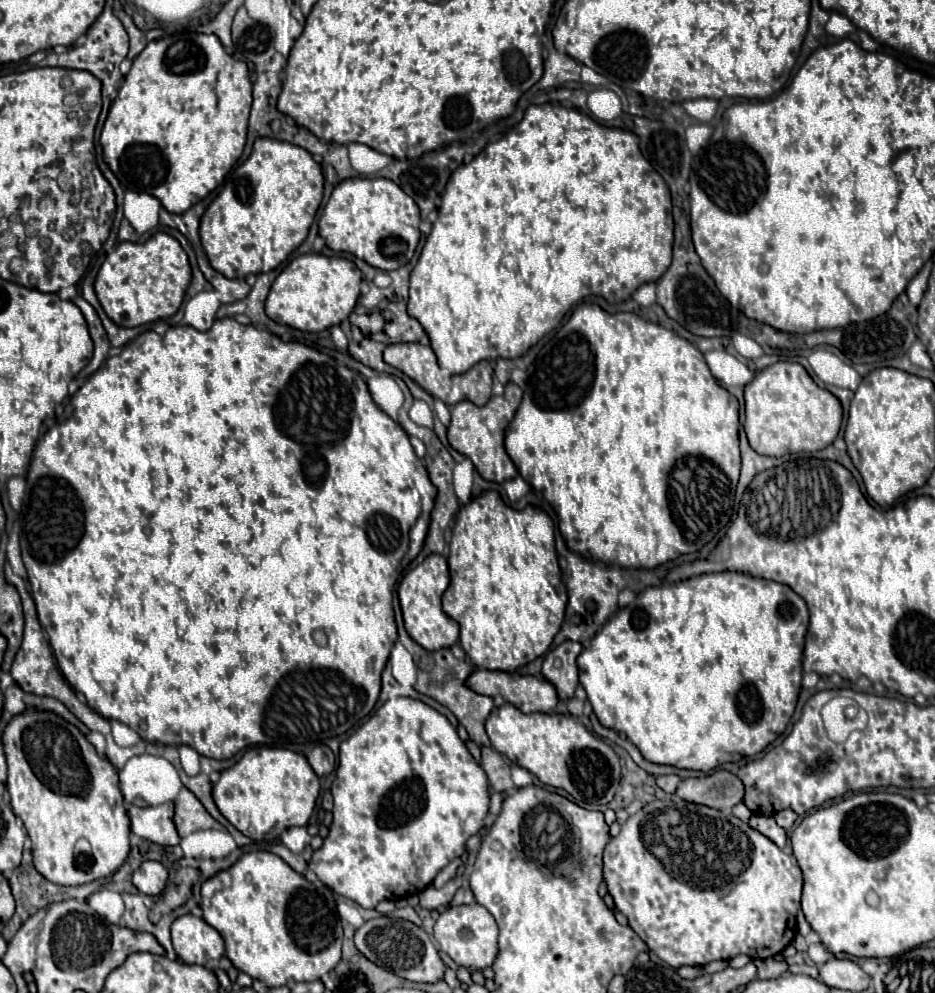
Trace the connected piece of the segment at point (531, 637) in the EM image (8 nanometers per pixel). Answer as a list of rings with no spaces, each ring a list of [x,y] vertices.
[[[486,490],[480,496],[472,498],[468,504],[460,506],[456,520],[454,520],[454,528],[452,528],[452,540],[450,540],[450,554],[448,554],[448,566],[450,566],[450,586],[446,588],[444,596],[442,596],[442,610],[454,618],[460,624],[460,644],[466,650],[466,656],[472,660],[474,666],[478,668],[488,668],[488,670],[504,670],[504,672],[516,672],[518,668],[522,668],[524,664],[528,664],[530,660],[542,656],[554,636],[558,634],[562,620],[564,620],[564,610],[568,604],[568,594],[566,594],[566,586],[560,578],[560,566],[558,566],[558,558],[556,558],[556,548],[554,548],[554,526],[550,516],[536,508],[536,506],[526,506],[524,510],[514,510],[510,508],[496,490]]]

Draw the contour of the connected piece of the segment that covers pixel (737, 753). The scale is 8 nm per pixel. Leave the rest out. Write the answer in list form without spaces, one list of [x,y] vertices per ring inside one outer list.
[[[730,570],[700,574],[666,586],[650,586],[644,592],[640,592],[634,602],[620,608],[616,616],[612,616],[612,620],[608,620],[608,624],[604,624],[604,628],[592,638],[590,646],[584,648],[582,654],[578,656],[580,684],[584,686],[600,724],[616,732],[624,732],[628,740],[632,740],[640,748],[646,760],[656,764],[670,764],[678,768],[708,772],[720,764],[738,762],[746,756],[754,756],[762,752],[786,730],[790,716],[794,714],[794,696],[798,700],[798,692],[800,692],[802,674],[794,674],[794,672],[802,662],[806,630],[808,630],[806,602],[790,586],[774,580],[754,578],[744,572],[730,572]]]

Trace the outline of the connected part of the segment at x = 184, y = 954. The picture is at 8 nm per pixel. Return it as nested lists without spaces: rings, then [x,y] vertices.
[[[192,914],[180,916],[172,922],[170,932],[174,950],[186,964],[204,966],[208,960],[220,960],[224,954],[222,936],[202,918]]]

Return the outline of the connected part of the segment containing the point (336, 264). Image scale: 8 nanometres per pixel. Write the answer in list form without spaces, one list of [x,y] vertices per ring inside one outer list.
[[[314,252],[300,254],[274,280],[266,300],[266,314],[278,324],[288,324],[304,332],[326,330],[350,316],[360,296],[360,282],[362,272],[352,260]]]

